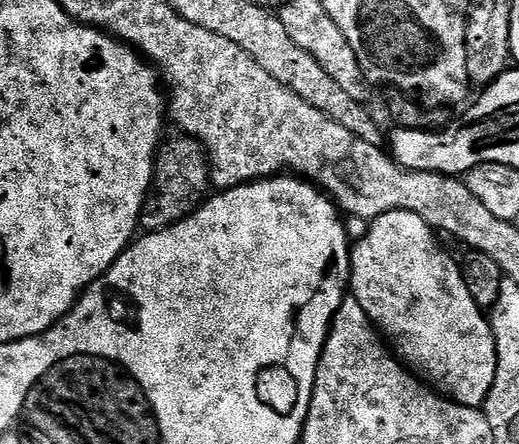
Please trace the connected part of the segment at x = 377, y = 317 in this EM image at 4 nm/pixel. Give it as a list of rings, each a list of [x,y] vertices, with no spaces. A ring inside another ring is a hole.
[[[395,210],[371,219],[365,238],[356,240],[351,247],[350,294],[362,304],[362,312],[366,312],[407,369],[438,388],[443,397],[463,406],[480,408],[488,398],[496,375],[492,324],[485,311],[474,304],[474,296],[470,296],[470,288],[466,288],[466,280],[462,280],[460,262],[440,247],[439,240],[437,231],[414,212]]]

